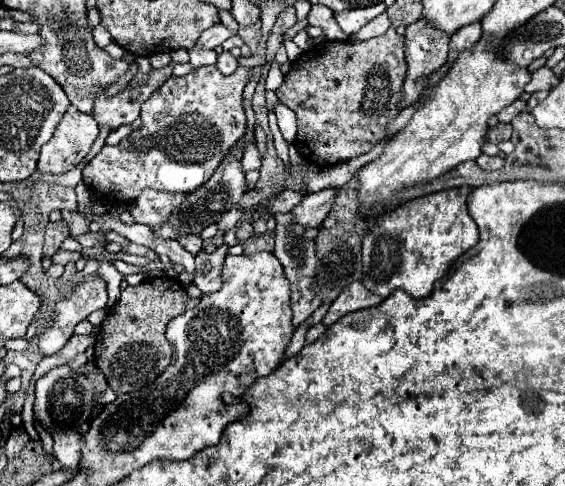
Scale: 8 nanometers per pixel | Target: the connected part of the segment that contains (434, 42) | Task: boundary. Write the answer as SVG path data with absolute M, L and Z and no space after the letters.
M424 18L406 26L404 46L408 76L404 82L404 100L400 108L414 104L422 96L432 72L444 66L448 56L448 42L450 36L446 32L440 32L438 28L432 28L432 24L428 24L428 20Z

